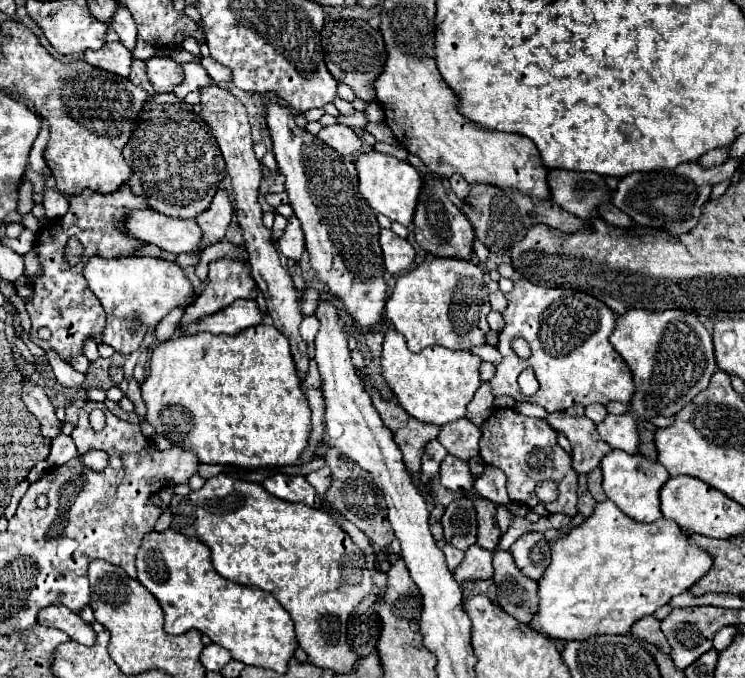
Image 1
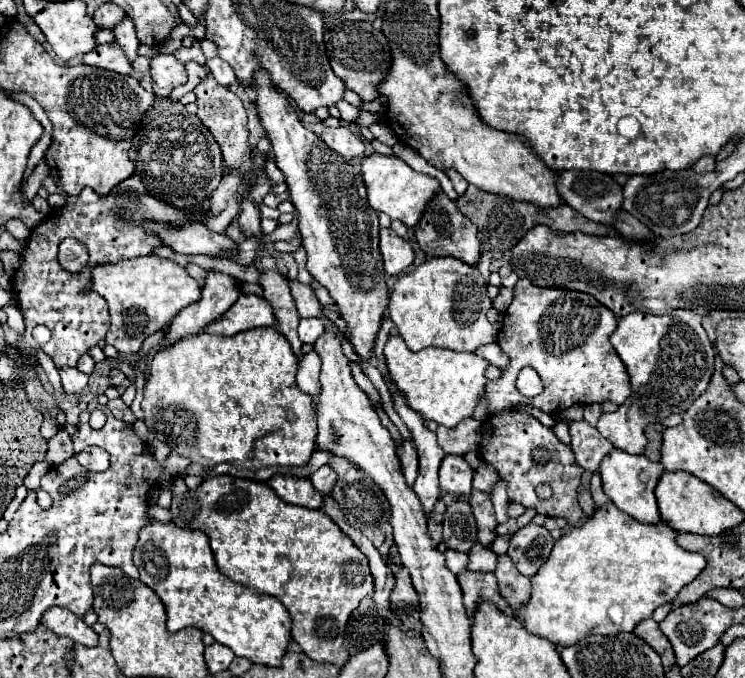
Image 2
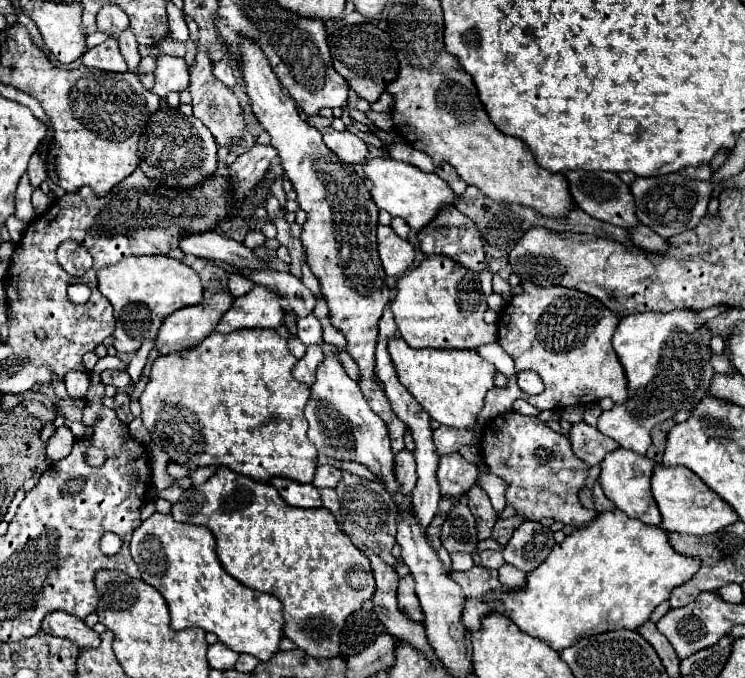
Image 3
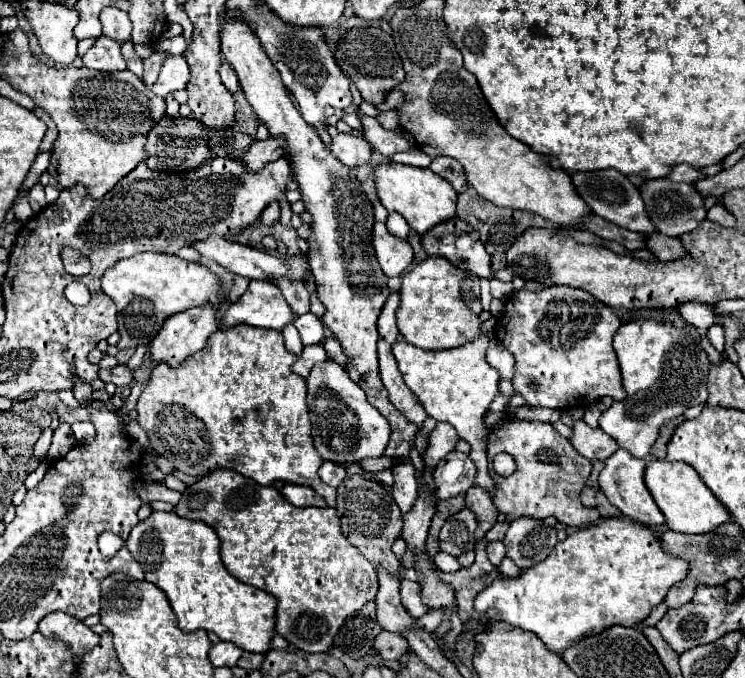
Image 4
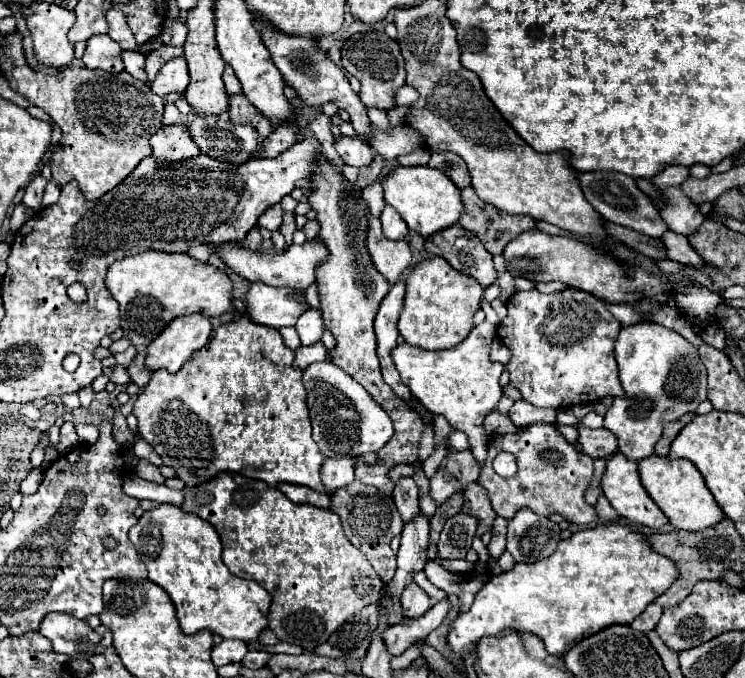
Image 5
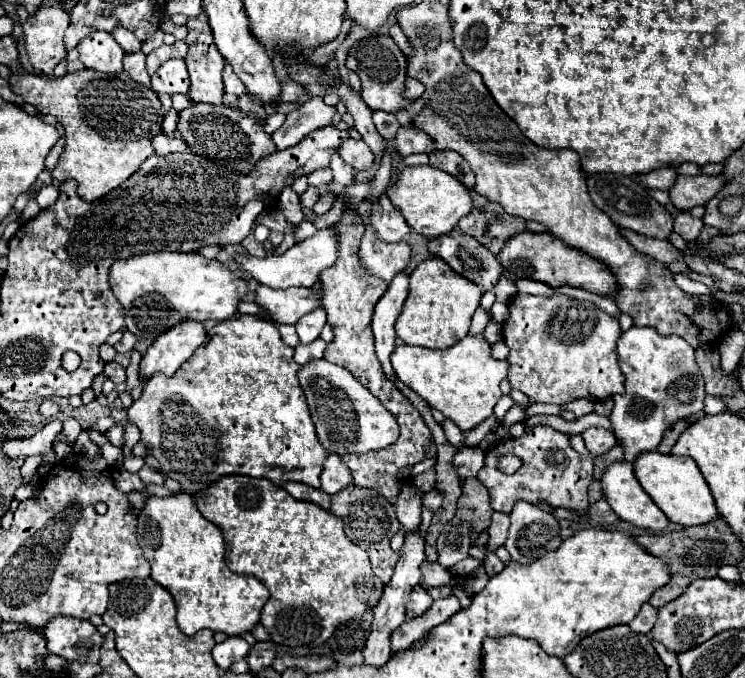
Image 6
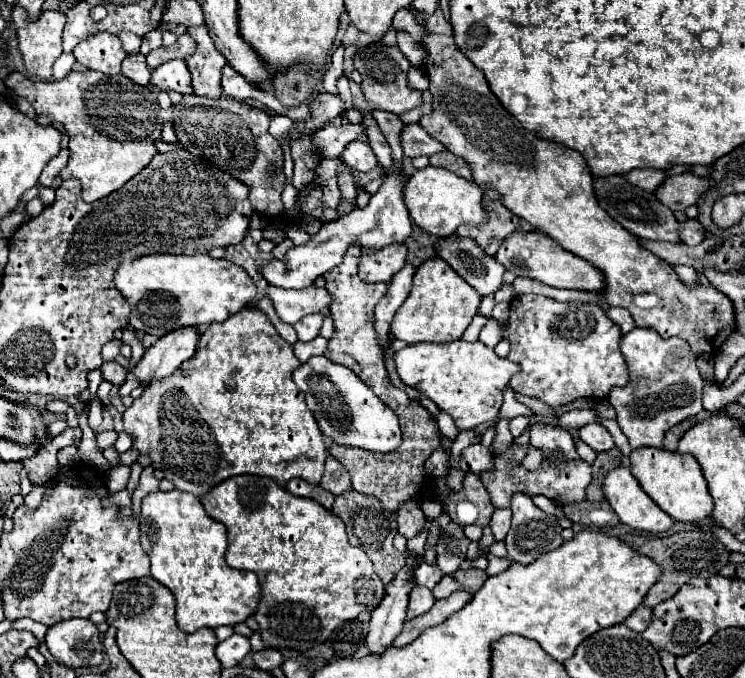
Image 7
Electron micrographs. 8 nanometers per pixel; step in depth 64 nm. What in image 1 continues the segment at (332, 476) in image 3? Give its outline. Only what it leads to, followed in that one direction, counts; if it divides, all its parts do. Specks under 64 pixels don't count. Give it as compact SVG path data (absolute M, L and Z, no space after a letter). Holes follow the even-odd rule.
M324 466L320 470L312 470L310 474L306 474L306 480L314 486L314 490L322 496L326 494L326 490L330 488L330 482L332 482L332 476L330 476L330 470Z

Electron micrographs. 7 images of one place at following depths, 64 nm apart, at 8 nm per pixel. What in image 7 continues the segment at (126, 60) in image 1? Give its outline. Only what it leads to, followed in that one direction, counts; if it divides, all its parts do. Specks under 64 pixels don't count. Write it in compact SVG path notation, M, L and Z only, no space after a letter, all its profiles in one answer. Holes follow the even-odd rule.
M110 32L88 36L88 40L82 40L72 52L76 56L76 62L80 62L84 68L100 70L110 76L120 72L120 64L126 58L120 38Z

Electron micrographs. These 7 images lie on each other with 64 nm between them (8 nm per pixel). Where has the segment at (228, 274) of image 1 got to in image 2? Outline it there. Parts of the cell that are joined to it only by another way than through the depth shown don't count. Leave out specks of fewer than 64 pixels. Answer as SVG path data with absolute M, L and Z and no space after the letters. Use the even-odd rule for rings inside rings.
M210 270L202 288L202 298L176 314L176 318L168 326L162 346L170 346L184 336L200 334L210 322L218 320L238 300L238 296L242 294L240 286L242 282L238 278Z

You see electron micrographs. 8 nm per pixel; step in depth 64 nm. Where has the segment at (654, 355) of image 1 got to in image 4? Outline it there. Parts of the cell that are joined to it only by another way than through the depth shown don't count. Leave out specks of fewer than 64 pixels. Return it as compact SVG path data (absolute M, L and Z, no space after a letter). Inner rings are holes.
M636 316L630 322L624 322L614 334L614 350L618 354L628 398L624 402L614 402L602 412L600 430L612 436L618 446L632 456L648 458L650 448L658 438L658 430L666 420L680 416L690 406L706 402L710 362L692 334L678 330L672 318Z

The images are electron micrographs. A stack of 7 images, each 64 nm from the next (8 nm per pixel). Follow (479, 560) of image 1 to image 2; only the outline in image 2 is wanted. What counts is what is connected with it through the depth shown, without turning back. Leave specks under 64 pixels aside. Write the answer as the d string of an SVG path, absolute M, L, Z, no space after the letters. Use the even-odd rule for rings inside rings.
M482 544L472 546L468 556L470 556L470 560L468 560L466 570L474 570L474 572L494 572L496 562L498 562L498 556L492 550L484 548Z

